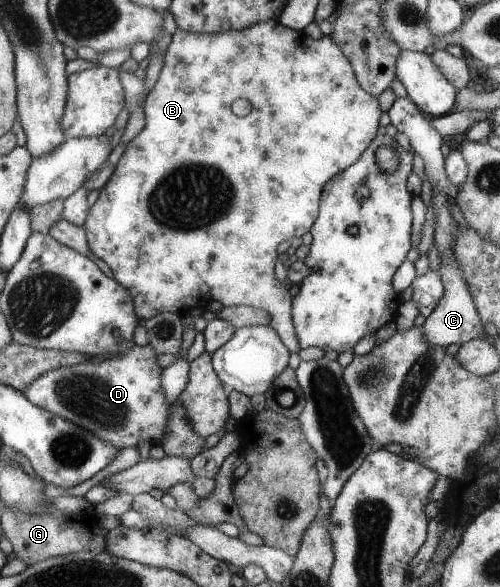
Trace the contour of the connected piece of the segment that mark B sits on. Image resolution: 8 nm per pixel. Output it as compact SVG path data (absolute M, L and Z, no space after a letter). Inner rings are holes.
M274 17L265 19L263 22L251 25L250 27L241 30L230 30L225 32L201 34L198 32L187 32L186 30L176 28L174 33L171 35L171 41L166 46L165 52L163 53L163 60L161 68L158 74L156 83L152 86L148 95L144 97L143 101L143 116L144 125L143 128L125 145L124 152L118 159L117 164L113 167L112 175L106 180L106 183L99 188L97 199L94 201L90 210L87 211L83 228L87 239L88 247L92 254L94 254L100 261L104 261L113 273L113 279L116 280L120 285L123 285L132 297L133 309L136 313L138 321L148 320L153 315L160 312L170 312L171 314L179 314L180 316L186 315L188 310L198 311L203 308L206 303L211 301L218 301L221 307L230 307L230 305L251 305L252 307L260 307L265 309L271 317L270 326L278 334L280 341L288 348L289 353L298 353L300 350L299 341L297 340L296 329L293 325L293 321L290 321L290 297L288 297L288 291L286 287L280 285L274 277L274 259L276 259L276 246L282 241L282 239L290 239L292 237L300 237L304 235L308 229L310 229L317 219L317 211L319 208L319 201L321 195L321 189L334 175L341 172L344 168L348 168L350 164L361 156L361 153L365 151L369 143L373 140L374 133L378 129L378 117L380 117L380 109L378 109L378 101L374 101L369 93L366 93L361 85L358 83L356 74L353 72L352 63L349 58L341 52L341 49L333 42L328 36L321 36L318 41L302 35L302 32L298 30L290 29L280 22L276 21ZM240 99L240 111L246 109L246 113L240 113L240 115L234 115L230 105L234 101Z

